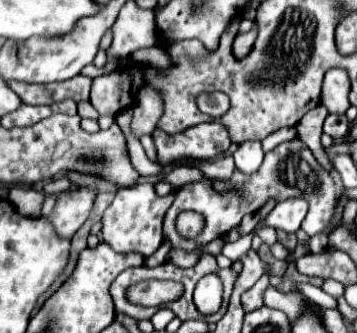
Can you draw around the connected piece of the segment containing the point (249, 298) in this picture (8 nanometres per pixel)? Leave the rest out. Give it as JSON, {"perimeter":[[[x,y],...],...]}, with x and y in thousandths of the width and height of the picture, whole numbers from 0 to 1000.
{"perimeter":[[[739,823],[739,829],[717,847],[717,859],[678,889],[678,919],[683,919],[689,937],[706,937],[706,931],[717,931],[717,925],[734,919],[734,889],[739,889],[739,877],[745,877],[751,859],[756,859],[756,829]]]}

